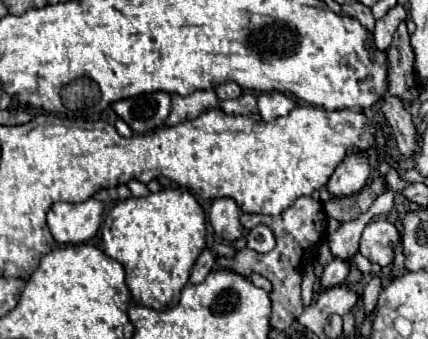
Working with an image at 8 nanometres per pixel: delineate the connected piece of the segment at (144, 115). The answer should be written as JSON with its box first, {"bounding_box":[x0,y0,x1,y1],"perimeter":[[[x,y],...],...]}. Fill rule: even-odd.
{"bounding_box":[113,91,171,133],"perimeter":[[[165,91],[145,93],[117,101],[113,109],[133,129],[133,133],[149,133],[167,121],[171,113],[171,95]]]}

